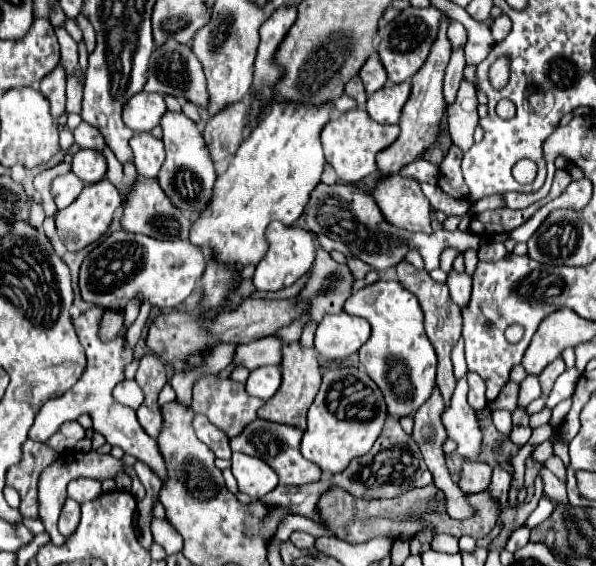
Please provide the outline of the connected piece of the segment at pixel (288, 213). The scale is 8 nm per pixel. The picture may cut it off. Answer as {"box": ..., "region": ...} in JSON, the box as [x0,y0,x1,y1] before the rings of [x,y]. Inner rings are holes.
{"box":[189,104,333,270],"region":[[[273,104],[269,106],[269,112],[259,120],[259,124],[253,128],[251,136],[241,144],[237,154],[231,158],[229,168],[217,176],[217,182],[213,186],[213,196],[207,204],[209,216],[205,212],[193,222],[189,232],[189,242],[201,250],[205,250],[209,256],[215,256],[217,264],[223,264],[227,270],[235,268],[241,270],[247,264],[259,264],[261,258],[267,252],[267,240],[265,240],[265,228],[269,222],[279,220],[283,224],[293,224],[301,214],[309,200],[311,190],[319,184],[321,172],[325,166],[325,156],[321,148],[319,134],[323,126],[329,120],[333,104],[317,106],[317,108],[301,108],[293,104]]]}

